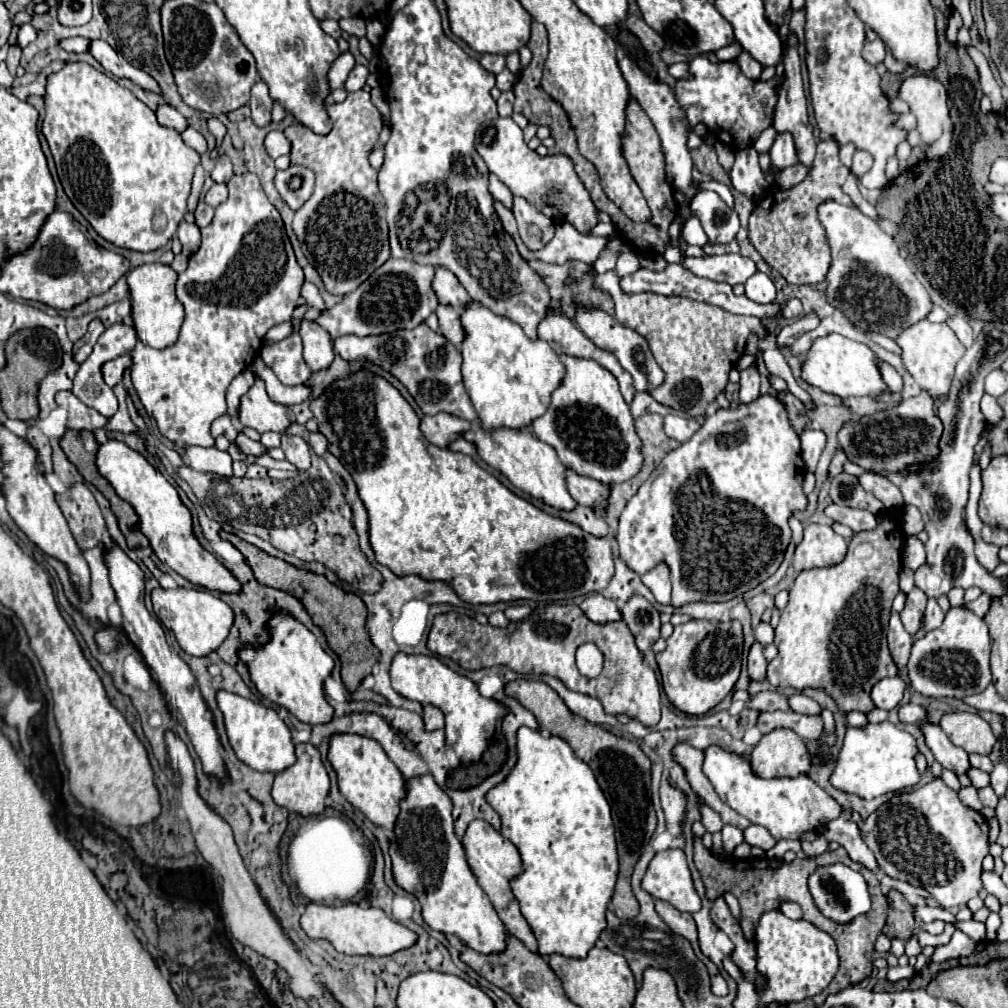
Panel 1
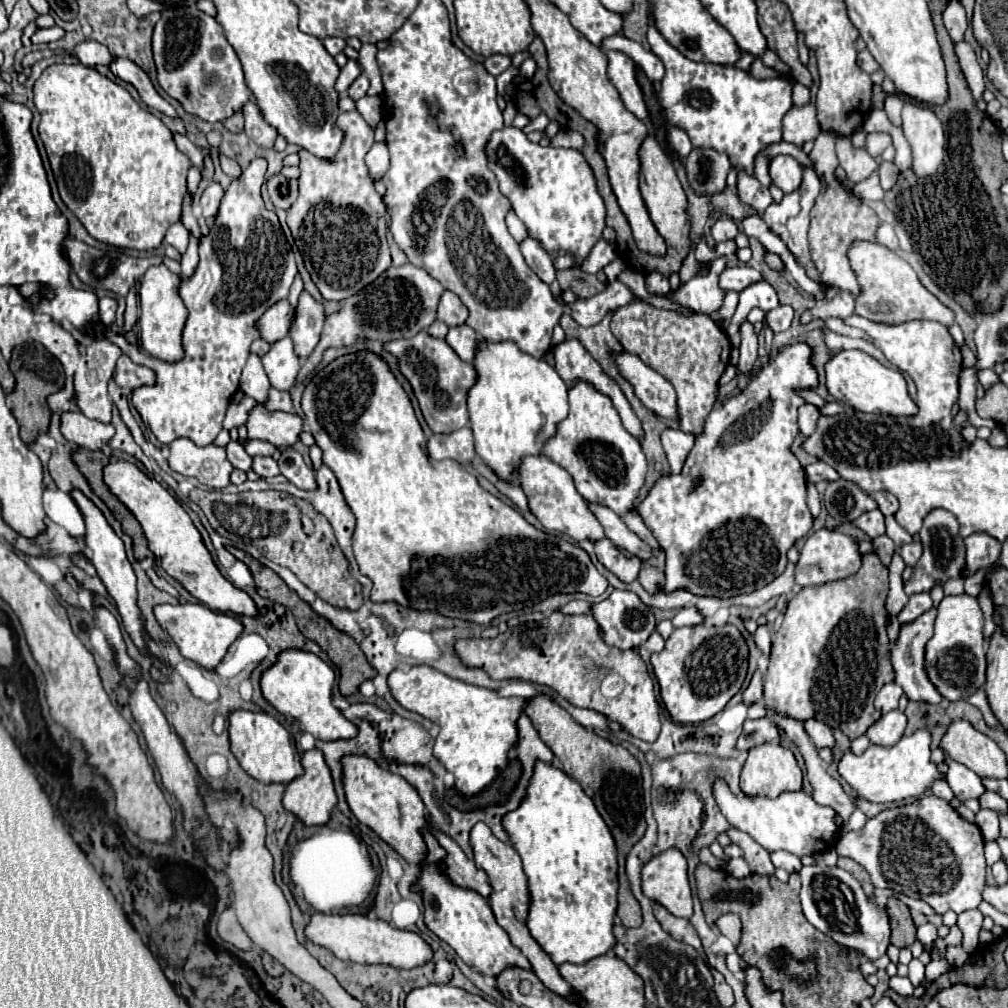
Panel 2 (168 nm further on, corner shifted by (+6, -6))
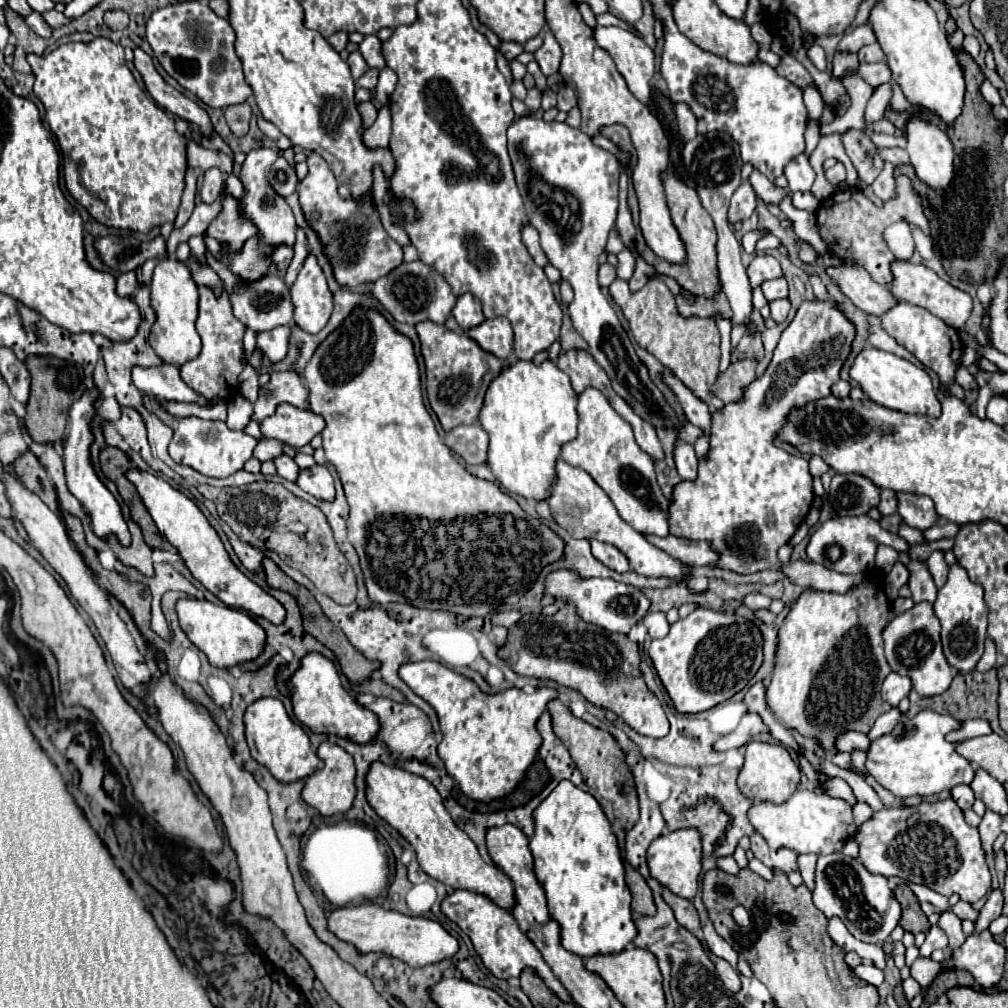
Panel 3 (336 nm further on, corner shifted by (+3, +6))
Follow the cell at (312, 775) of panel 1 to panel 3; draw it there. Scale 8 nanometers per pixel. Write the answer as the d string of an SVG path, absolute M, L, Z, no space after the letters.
M323 741L317 747L317 757L323 761L323 767L317 769L315 773L311 773L303 783L303 791L301 797L307 805L311 805L313 809L317 809L321 815L331 817L335 813L345 813L355 797L355 765L353 765L353 757L349 753L345 753L339 745L331 743L331 741Z

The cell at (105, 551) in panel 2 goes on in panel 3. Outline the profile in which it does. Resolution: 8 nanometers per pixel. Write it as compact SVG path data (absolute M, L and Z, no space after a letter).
M91 389L87 395L83 395L79 401L73 403L69 417L71 417L71 433L63 443L63 463L65 463L65 475L67 475L67 487L69 491L81 501L81 505L85 507L85 511L91 517L91 529L97 537L115 537L119 545L129 545L129 529L127 523L121 515L121 507L115 501L115 497L109 493L109 489L99 481L91 461L89 461L89 445L93 441L91 431L89 431L89 421L95 413L93 409L93 399L95 399L97 391Z

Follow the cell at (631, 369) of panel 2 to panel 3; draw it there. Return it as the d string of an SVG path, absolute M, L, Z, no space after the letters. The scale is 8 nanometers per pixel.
M663 371L663 373L661 373L661 379L663 379L665 385L673 391L673 395L675 395L677 403L681 405L681 409L685 411L687 419L689 419L693 425L697 425L699 429L703 429L703 431L709 433L709 429L711 429L711 411L709 411L709 405L703 403L701 399L697 399L673 373Z

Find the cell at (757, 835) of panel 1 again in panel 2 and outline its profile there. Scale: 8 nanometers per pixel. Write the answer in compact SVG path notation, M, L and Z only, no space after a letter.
M772 853L770 857L772 857L772 863L774 863L776 867L786 869L788 873L798 873L798 871L802 869L800 859L794 857L794 855L790 855L790 853Z

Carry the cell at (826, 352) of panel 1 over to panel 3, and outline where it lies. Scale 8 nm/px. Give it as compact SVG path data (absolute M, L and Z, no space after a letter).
M869 345L855 357L855 363L851 365L849 375L853 381L859 383L859 387L871 401L875 401L883 407L903 411L903 413L931 415L931 417L937 417L941 413L937 389L933 387L929 375L921 367L915 367L913 363L909 363L893 353L887 353L887 351L881 351L881 349L875 349Z

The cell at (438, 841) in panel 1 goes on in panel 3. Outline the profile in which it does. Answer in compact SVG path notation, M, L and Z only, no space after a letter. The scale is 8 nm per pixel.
M455 889L453 893L449 893L443 903L441 903L441 911L443 915L457 923L471 939L477 955L481 957L483 965L499 979L507 979L509 975L513 977L519 977L521 969L523 967L533 967L539 977L547 983L547 987L557 995L561 997L563 1001L569 1001L571 1003L571 997L567 993L567 989L557 981L557 977L551 973L549 965L543 961L541 953L535 949L535 945L527 939L525 933L521 933L521 929L517 927L517 921L515 917L511 915L511 911L495 905L489 897L485 895L479 895L479 893L473 893L473 891L467 891L467 889Z

